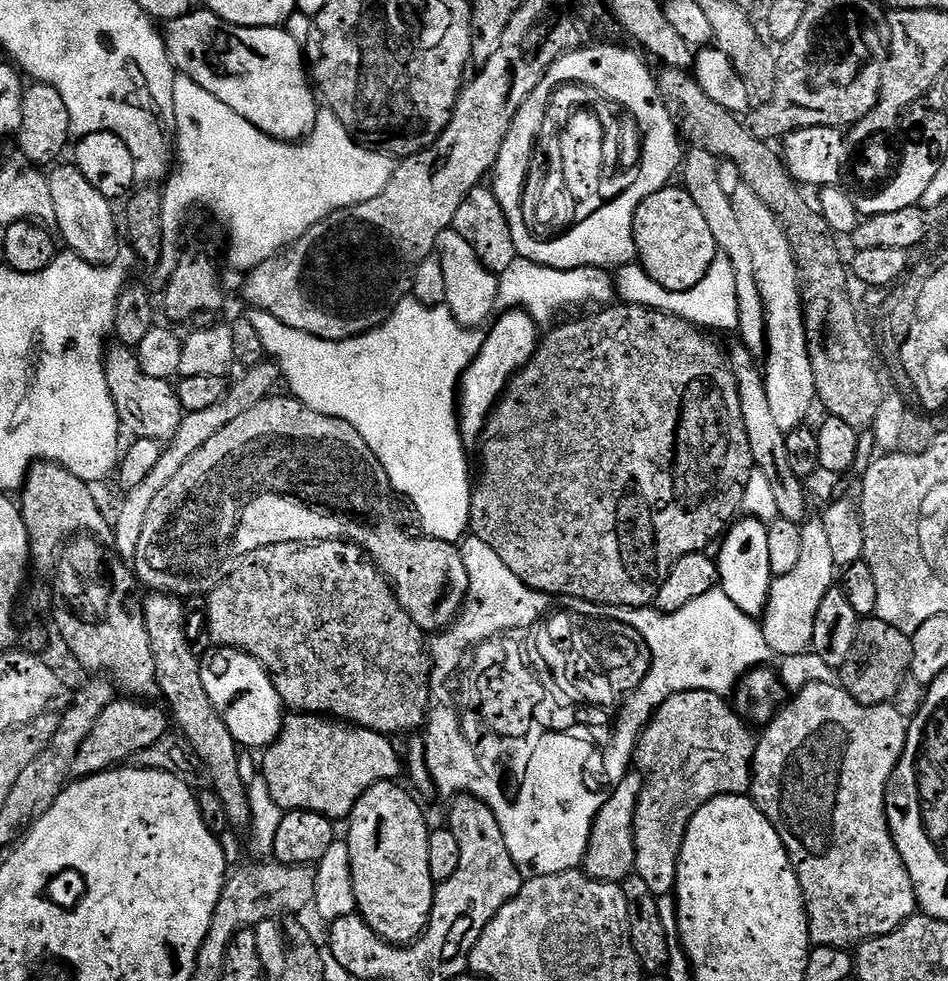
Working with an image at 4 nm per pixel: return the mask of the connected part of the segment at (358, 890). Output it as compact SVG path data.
M379 780L374 786L370 786L370 790L366 790L366 794L362 794L362 798L358 798L352 815L347 817L346 820L346 825L348 824L346 841L349 846L350 870L352 871L353 892L354 898L356 899L355 911L363 918L368 928L372 930L376 936L381 936L386 943L397 946L407 946L411 944L413 940L420 939L424 929L427 928L438 886L430 878L430 846L428 845L430 823L428 824L427 818L424 817L424 812L420 809L419 802L416 801L406 789L399 788L398 785L399 783L390 780Z

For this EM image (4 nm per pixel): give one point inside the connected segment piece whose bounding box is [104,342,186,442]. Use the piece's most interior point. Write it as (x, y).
(150, 408)

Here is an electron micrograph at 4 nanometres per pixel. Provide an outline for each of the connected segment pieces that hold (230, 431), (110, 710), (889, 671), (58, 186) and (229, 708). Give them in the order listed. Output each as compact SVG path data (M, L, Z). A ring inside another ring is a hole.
M288 394L283 395L269 396L268 399L258 402L258 406L246 410L246 414L234 418L234 422L230 422L230 426L222 426L222 430L218 430L218 434L214 434L214 438L210 438L210 442L206 442L206 446L202 446L202 450L198 450L198 454L194 454L194 458L190 458L190 462L186 462L186 466L182 466L182 470L178 470L178 474L174 474L174 479L159 492L158 498L154 498L154 502L150 502L146 522L142 525L142 538L138 538L138 550L134 561L136 579L145 589L152 588L148 590L156 594L167 594L177 598L200 595L203 597L215 590L236 569L240 560L246 558L246 554L250 554L262 546L293 542L315 544L317 540L346 540L364 549L368 559L379 568L388 583L392 585L392 593L398 598L402 610L406 610L406 614L410 614L410 618L425 634L435 634L447 629L455 623L464 605L464 600L467 598L468 578L461 549L456 544L445 540L433 540L402 530L402 526L398 526L398 522L392 516L394 507L392 483L382 462L378 462L374 450L370 450L370 446L366 446L366 438L362 438L362 434L358 434L358 430L354 430L354 426L350 426L350 422L342 422L333 416L318 414L318 410L310 410L310 406L306 406L301 400Z
M117 698L110 706L106 706L72 760L71 775L83 778L119 768L125 762L131 761L132 756L138 754L138 750L146 750L146 746L154 746L158 738L169 735L169 713L161 705L160 709L152 703L156 702L145 702L140 698Z
M875 618L861 619L850 658L838 670L838 683L855 700L866 706L892 702L903 680L910 675L912 667L912 641L909 633L894 630L890 622Z
M68 162L61 168L47 173L50 182L50 194L54 197L55 227L60 228L64 240L71 251L76 252L91 264L111 264L116 256L116 216L112 213L113 201L105 198L101 192L94 190L90 182L76 168L75 163Z
M237 648L211 649L213 652L201 659L202 686L206 686L206 694L210 694L210 702L214 702L214 710L218 710L218 718L226 722L226 730L235 738L237 745L245 749L263 750L276 741L284 726L286 709L280 700L278 690L274 690L274 682L263 664L254 657Z

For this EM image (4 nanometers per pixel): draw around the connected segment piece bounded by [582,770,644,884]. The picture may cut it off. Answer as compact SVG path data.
M639 771L621 779L620 784L606 798L604 807L600 813L600 820L592 825L590 838L586 846L582 871L595 880L601 880L607 884L620 884L627 876L636 871L636 847L634 846L634 810L644 789L644 776Z

